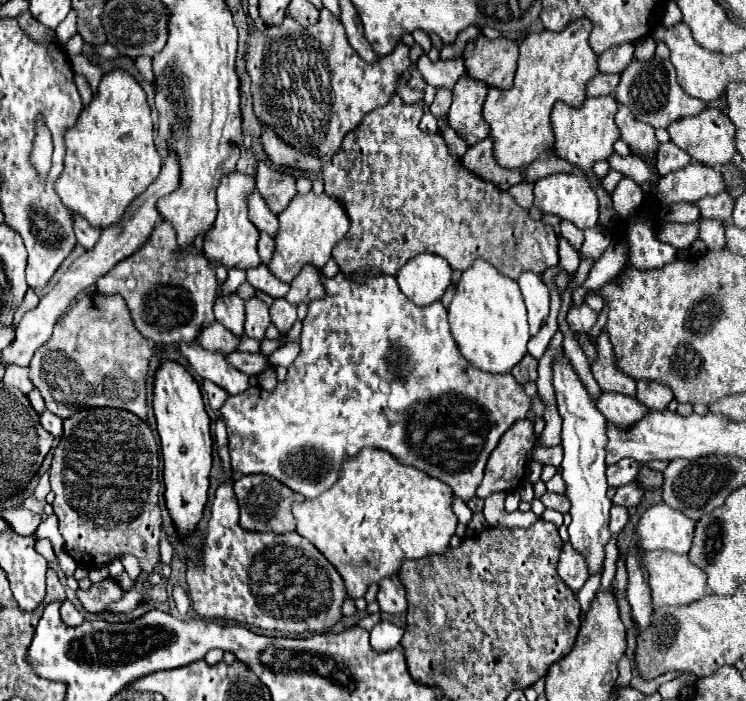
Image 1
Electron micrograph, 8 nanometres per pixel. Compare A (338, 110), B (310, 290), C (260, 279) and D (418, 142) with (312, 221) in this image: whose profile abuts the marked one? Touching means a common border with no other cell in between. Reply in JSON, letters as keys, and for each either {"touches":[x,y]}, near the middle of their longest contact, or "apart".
{"A":"apart","B":{"touches":[303,267]},"C":{"touches":[275,275]},"D":{"touches":[347,218]}}

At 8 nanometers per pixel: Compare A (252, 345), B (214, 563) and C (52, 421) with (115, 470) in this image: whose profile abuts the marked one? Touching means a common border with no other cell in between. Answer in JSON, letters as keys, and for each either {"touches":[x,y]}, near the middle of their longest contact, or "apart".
{"A":"apart","B":"apart","C":{"touches":[62,428]}}

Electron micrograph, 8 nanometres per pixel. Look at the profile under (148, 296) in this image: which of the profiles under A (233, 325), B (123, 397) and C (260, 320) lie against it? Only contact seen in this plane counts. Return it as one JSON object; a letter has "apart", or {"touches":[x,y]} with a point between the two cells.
{"A":{"touches":[213,307]},"B":{"touches":[129,315]},"C":"apart"}

